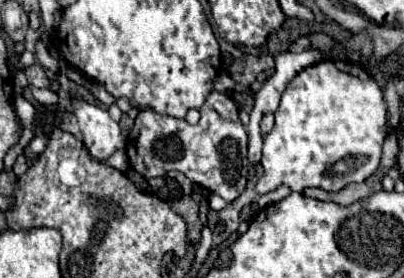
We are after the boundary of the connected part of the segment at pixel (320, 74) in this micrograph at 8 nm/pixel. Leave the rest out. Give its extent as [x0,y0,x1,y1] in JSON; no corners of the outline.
[255,60,387,195]

